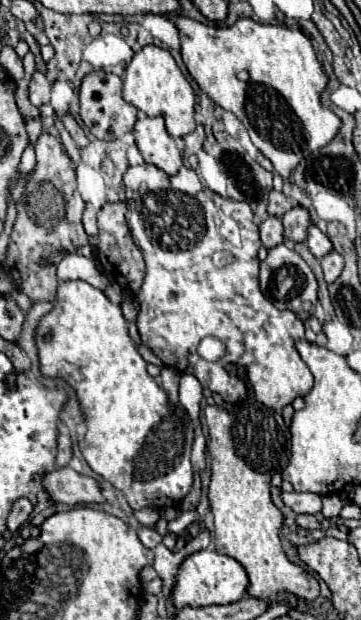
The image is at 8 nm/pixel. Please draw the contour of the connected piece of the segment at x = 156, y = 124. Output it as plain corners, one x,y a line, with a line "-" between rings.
140,114
134,128
136,146
140,148
144,160
162,168
166,174
174,174
182,166
182,152
176,148
176,142
166,132
162,118
150,118

